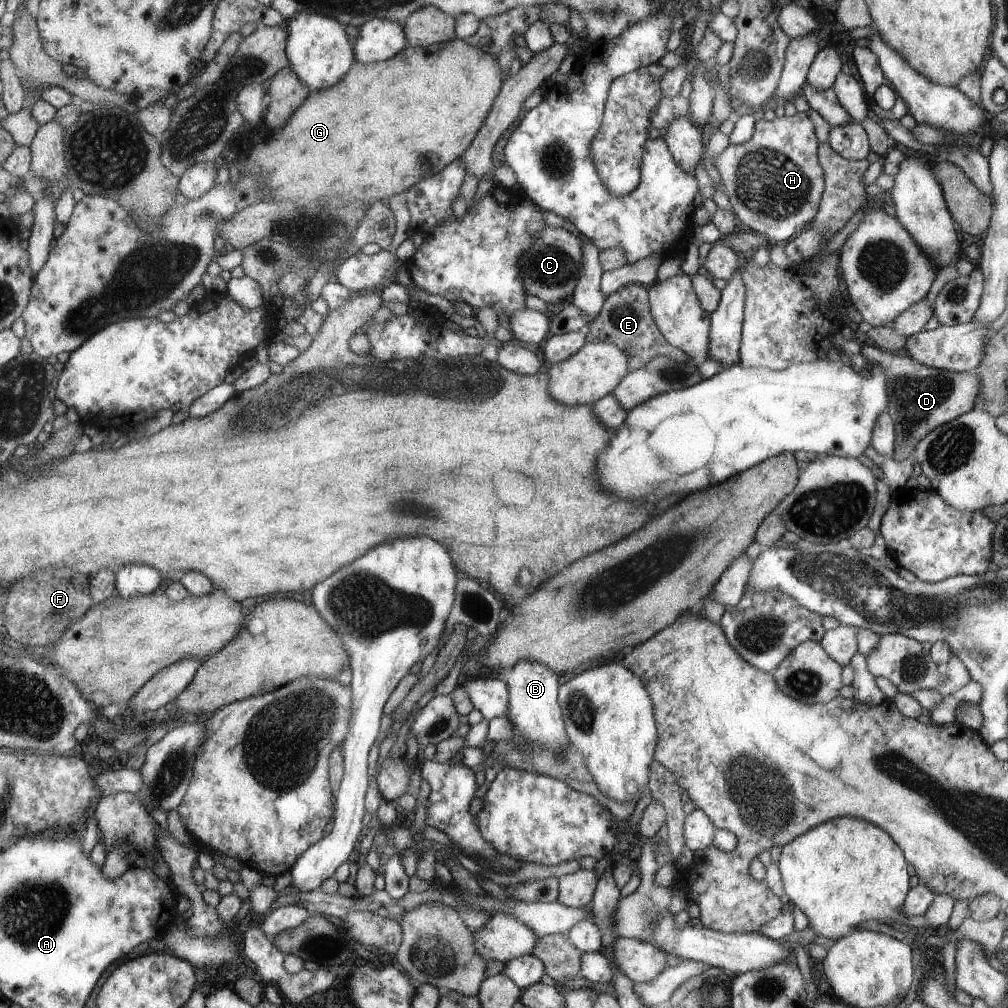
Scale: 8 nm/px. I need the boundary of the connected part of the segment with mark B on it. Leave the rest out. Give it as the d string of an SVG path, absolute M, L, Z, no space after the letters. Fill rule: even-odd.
M522 659L510 668L506 678L508 679L508 688L511 691L511 707L508 720L514 726L514 731L524 735L527 741L536 741L552 749L555 753L564 752L565 746L570 745L570 742L567 737L566 721L563 719L562 705L558 704L558 674L556 674L556 671L540 661Z

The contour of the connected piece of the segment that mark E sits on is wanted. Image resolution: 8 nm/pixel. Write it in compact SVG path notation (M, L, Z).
M631 283L609 294L601 314L584 328L585 342L604 340L623 349L628 356L628 368L632 371L646 367L652 359L659 356L680 364L695 361L687 352L669 343L663 336L652 312L650 290L645 284Z

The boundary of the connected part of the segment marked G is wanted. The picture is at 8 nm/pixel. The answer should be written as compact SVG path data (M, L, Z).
M454 38L451 41L448 41L447 43L442 43L441 45L429 48L429 47L414 47L407 45L403 48L402 51L399 52L398 55L393 56L390 60L386 60L386 62L376 62L376 64L364 64L360 61L355 61L354 64L351 66L350 70L347 72L346 75L343 76L344 80L340 80L340 84L333 84L332 88L324 88L324 90L320 89L317 91L312 91L309 93L309 95L306 97L306 100L304 101L304 104L301 104L299 106L299 109L296 113L294 113L287 121L286 124L283 126L283 128L279 128L276 132L270 133L267 138L264 138L260 144L257 146L254 146L252 150L250 150L250 154L248 154L248 159L246 159L243 163L239 163L236 161L236 157L234 156L234 153L230 150L224 159L235 161L237 168L239 168L240 174L242 175L249 175L250 177L255 177L259 184L261 185L261 192L263 193L263 196L265 197L266 202L274 202L274 203L288 203L289 201L294 200L300 200L302 202L302 205L304 205L304 202L306 202L306 205L308 203L315 203L316 205L325 205L327 202L326 200L332 200L332 198L336 198L336 194L338 196L342 196L340 200L344 200L344 203L352 203L353 201L364 201L366 203L368 202L375 202L375 201L384 201L391 196L394 196L394 194L398 194L401 192L405 192L407 189L409 189L413 184L416 184L420 182L422 179L434 176L435 174L438 174L440 171L443 170L443 168L447 167L447 164L450 164L454 159L460 158L460 156L466 152L467 148L471 146L472 142L475 140L475 136L478 134L480 127L483 126L484 119L487 118L487 114L491 110L491 106L495 102L496 95L499 94L500 90L502 90L504 76L502 69L500 68L499 61L496 60L495 56L492 56L488 52L484 52L483 49L476 48L475 46L469 45L468 43L465 43L460 38Z

